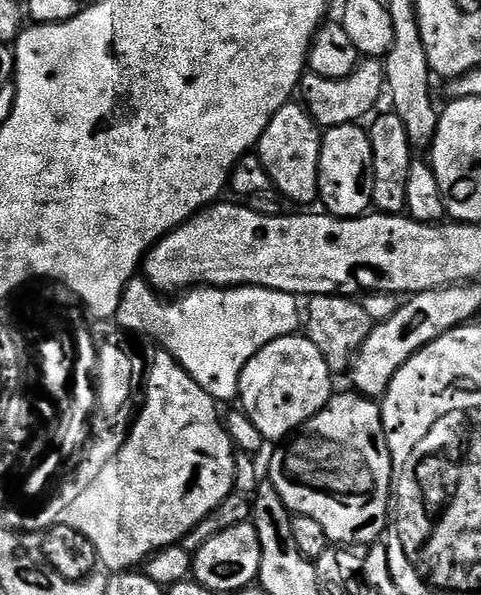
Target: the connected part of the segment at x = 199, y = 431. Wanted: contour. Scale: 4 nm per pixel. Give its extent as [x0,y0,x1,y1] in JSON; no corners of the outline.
[60,349,236,573]

